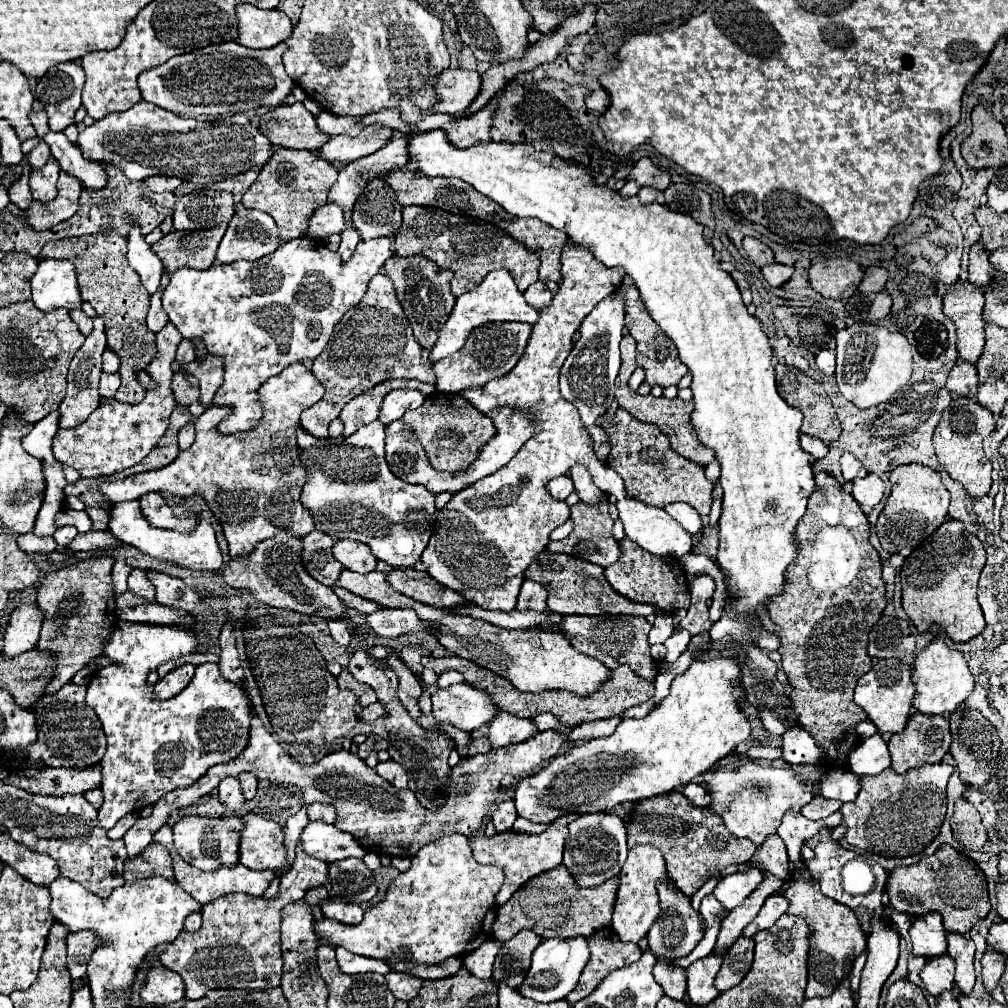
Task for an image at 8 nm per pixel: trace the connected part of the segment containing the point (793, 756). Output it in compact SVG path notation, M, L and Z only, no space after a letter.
M800 726L785 732L782 750L782 760L788 764L822 764L824 760L824 752L816 746L814 738Z

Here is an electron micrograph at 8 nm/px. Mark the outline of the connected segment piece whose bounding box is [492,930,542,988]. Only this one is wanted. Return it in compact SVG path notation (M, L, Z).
M520 930L512 940L504 942L494 960L494 982L504 982L512 988L520 988L526 972L530 968L532 952L542 942L542 938L530 930Z

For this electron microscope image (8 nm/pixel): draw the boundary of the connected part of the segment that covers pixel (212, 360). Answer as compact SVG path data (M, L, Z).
M206 354L204 358L184 366L184 370L200 380L200 402L210 406L216 388L222 386L222 372L224 372L222 358Z

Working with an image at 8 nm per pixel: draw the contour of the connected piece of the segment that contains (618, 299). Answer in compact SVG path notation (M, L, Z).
M616 290L610 296L606 296L582 322L579 331L582 336L574 344L570 356L566 358L562 370L560 370L560 392L562 398L572 402L582 416L582 422L586 426L592 426L598 416L610 408L614 402L614 380L620 370L620 340L622 340L622 328L624 328L624 300L622 292Z

